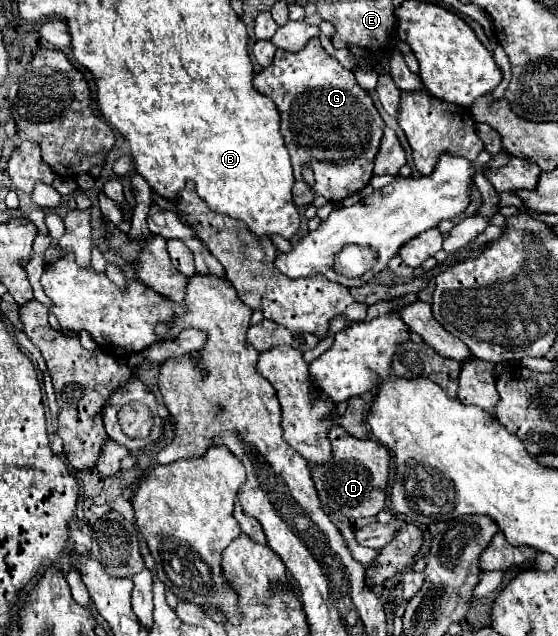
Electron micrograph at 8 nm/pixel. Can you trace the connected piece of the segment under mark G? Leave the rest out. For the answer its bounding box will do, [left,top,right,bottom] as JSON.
[253,38,385,208]

